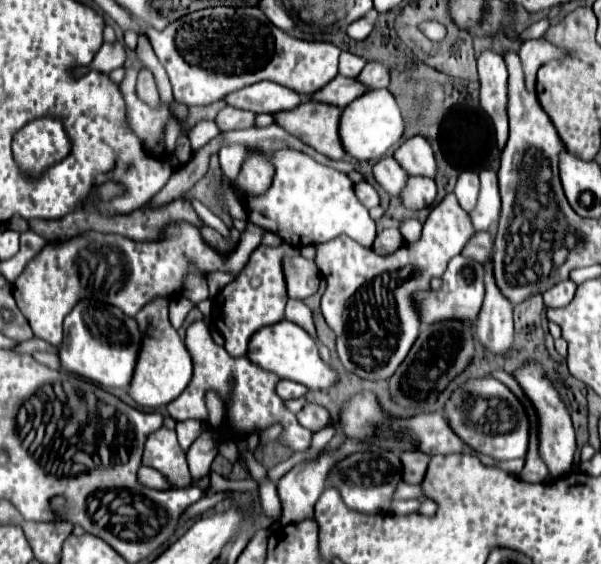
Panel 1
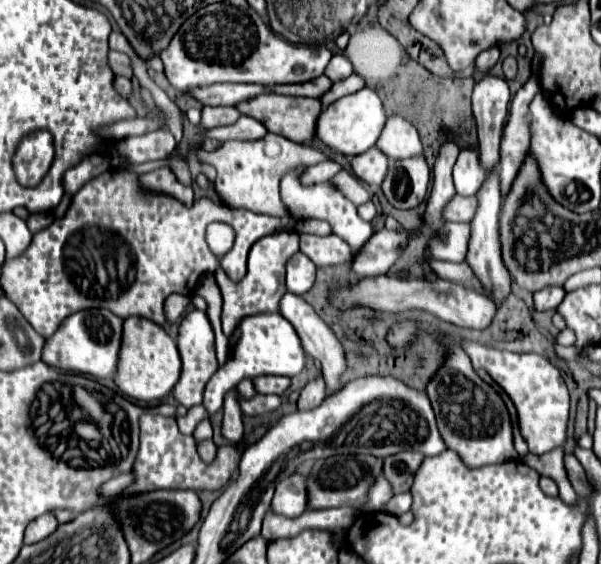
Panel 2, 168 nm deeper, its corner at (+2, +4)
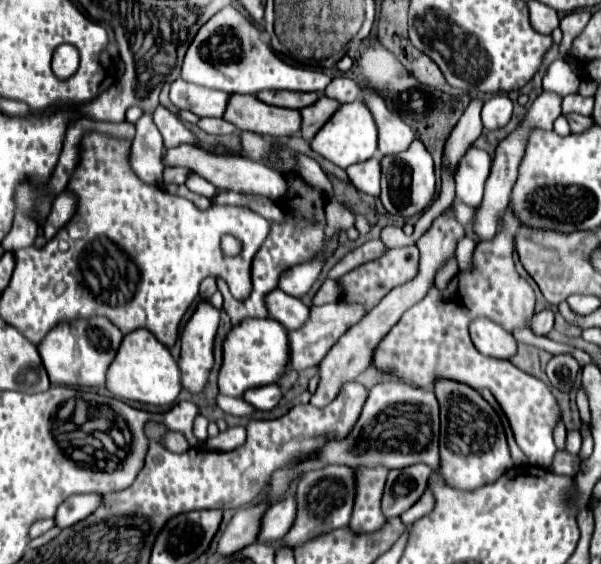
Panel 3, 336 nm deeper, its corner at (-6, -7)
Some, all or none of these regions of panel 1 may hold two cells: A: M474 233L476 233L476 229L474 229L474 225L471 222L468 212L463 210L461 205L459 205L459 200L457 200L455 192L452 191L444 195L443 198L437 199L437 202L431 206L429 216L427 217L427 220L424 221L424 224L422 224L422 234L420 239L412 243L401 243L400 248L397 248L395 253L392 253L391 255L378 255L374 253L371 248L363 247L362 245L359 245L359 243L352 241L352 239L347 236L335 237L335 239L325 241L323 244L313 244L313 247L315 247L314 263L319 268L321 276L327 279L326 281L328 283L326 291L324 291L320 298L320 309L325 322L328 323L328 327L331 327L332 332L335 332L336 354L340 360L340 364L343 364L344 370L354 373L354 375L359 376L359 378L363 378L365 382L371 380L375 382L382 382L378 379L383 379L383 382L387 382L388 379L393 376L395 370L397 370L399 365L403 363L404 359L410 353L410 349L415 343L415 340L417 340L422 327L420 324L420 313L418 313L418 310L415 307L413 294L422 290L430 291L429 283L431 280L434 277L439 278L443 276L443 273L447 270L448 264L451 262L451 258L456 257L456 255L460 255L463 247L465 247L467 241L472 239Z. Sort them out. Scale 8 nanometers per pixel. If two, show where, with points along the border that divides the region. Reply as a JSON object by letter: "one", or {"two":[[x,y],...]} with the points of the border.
{"A":"one"}

